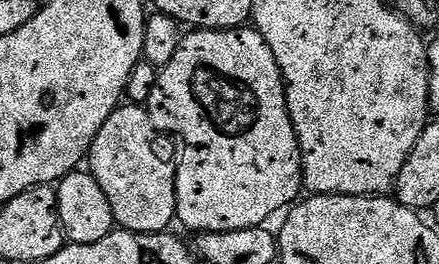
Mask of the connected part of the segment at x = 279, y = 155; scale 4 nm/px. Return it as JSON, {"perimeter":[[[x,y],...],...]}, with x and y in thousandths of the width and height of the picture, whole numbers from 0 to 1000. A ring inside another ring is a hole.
{"perimeter":[[[437,110],[394,227],[369,250],[360,284],[362,318],[330,394],[339,439],[374,508],[417,523],[426,549],[426,572],[403,598],[399,822],[405,852],[453,886],[595,856],[633,795],[651,799],[692,731],[690,580],[658,439],[654,322],[613,167],[604,167],[588,114]]]}

